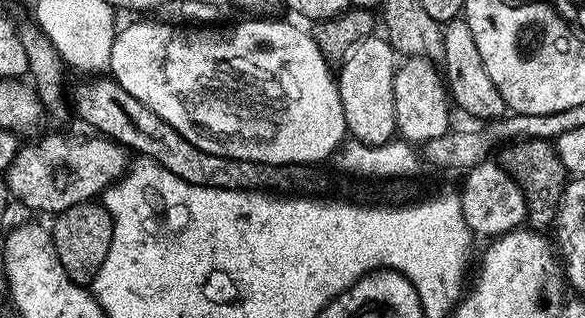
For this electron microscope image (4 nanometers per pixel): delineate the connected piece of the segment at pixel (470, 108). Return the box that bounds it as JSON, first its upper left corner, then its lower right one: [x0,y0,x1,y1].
[442,16,506,123]

